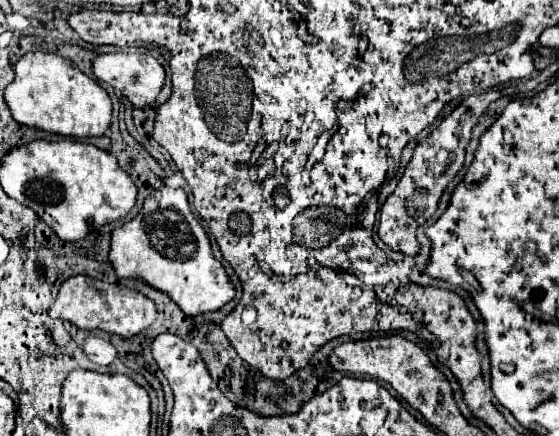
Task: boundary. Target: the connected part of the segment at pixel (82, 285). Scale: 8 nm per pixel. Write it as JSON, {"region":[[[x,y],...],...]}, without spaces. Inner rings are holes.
{"region":[[[72,276],[60,286],[60,294],[48,310],[50,318],[68,320],[78,330],[104,330],[122,338],[132,338],[156,320],[156,306],[140,292],[120,288],[116,284],[104,284],[88,276]]]}

